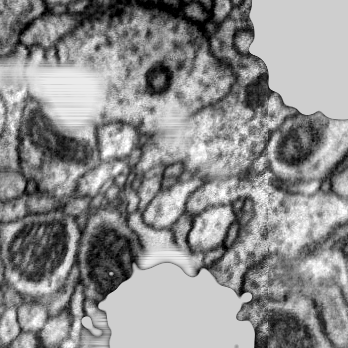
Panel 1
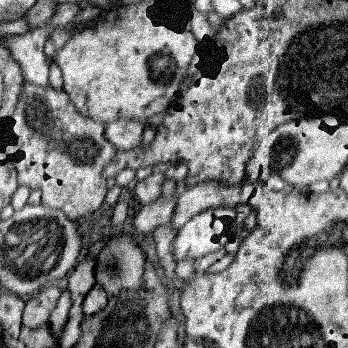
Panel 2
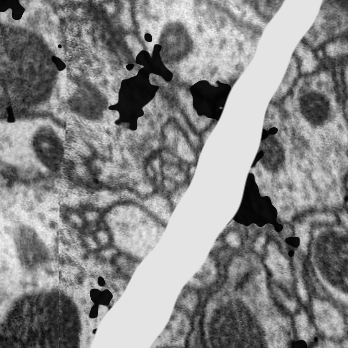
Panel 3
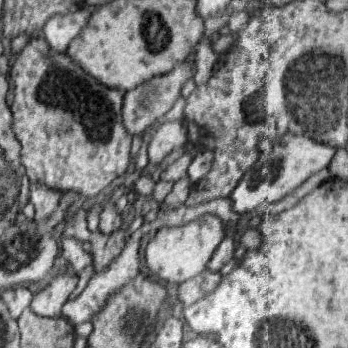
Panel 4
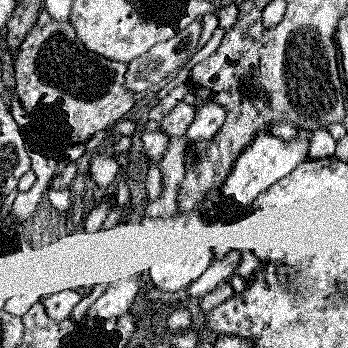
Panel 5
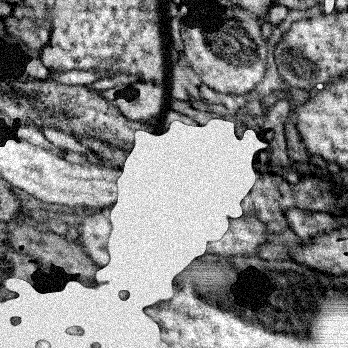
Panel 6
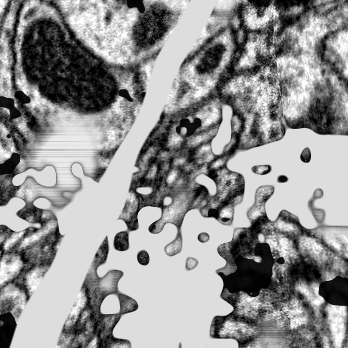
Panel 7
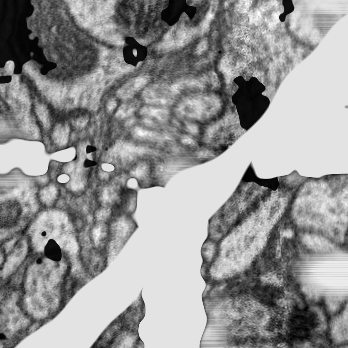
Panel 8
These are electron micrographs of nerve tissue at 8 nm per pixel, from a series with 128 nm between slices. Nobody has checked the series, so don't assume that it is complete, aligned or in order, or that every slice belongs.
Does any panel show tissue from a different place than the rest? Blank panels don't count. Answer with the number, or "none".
6

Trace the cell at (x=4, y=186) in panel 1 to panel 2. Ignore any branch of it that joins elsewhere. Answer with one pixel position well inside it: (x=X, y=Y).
(x=19, y=199)

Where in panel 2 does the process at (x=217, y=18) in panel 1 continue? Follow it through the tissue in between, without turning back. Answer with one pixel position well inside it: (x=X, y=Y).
(x=224, y=1)

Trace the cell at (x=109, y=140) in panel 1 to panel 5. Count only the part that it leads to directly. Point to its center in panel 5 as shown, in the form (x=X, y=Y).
(x=148, y=70)

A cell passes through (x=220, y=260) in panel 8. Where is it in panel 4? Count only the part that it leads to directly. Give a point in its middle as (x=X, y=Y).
(x=295, y=159)

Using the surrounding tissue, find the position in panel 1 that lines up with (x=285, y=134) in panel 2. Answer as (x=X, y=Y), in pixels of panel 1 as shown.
(x=285, y=134)

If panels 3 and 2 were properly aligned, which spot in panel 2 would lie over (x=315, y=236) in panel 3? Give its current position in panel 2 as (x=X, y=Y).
(x=58, y=221)

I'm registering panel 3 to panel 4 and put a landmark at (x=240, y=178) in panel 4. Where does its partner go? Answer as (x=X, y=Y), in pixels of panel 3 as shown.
(x=99, y=173)

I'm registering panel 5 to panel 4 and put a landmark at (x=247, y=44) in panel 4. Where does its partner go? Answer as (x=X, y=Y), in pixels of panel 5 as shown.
(x=240, y=13)

